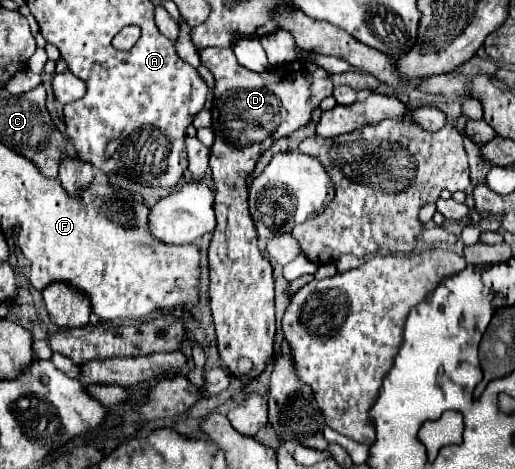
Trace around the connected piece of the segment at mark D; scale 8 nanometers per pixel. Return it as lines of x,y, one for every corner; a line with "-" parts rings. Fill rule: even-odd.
204,47
198,49
200,63
210,69
214,75
214,91
226,91
222,97
216,97
212,101
212,131
214,131
214,145
210,151
210,169
216,183
216,199
214,199
214,213
216,213
216,229
212,235
212,243
208,249
210,259
210,307
214,315
214,327
218,337
218,353
230,373
244,385
258,379
262,371
268,365
268,359
274,357
274,279
272,279
272,267
266,257
260,255
256,247
256,227
252,223
252,217
248,213
248,191
246,191
246,177
254,169
260,155
270,147
270,139
276,141
276,137
286,137
294,133
296,129
304,127
310,121
312,111
320,105
324,97
332,93
332,81
330,75
314,65
308,59
292,61
284,65
268,67
262,73
248,71
238,65
236,55
230,47
-
240,357
252,359
254,367
248,377
242,377
236,371
236,363

